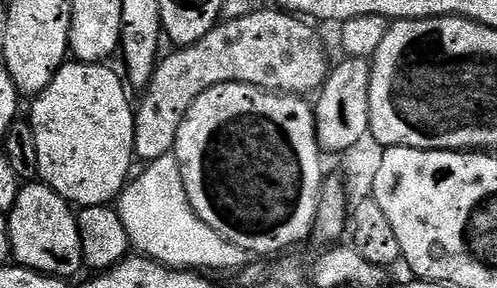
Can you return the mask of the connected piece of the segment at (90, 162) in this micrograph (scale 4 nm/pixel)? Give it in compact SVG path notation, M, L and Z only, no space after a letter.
M68 61L58 69L54 81L50 81L50 85L46 85L44 92L35 96L33 102L36 104L32 107L30 122L34 129L34 141L38 145L39 178L77 208L111 204L133 174L136 113L133 100L132 103L128 100L129 88L125 80L117 75L103 62Z

